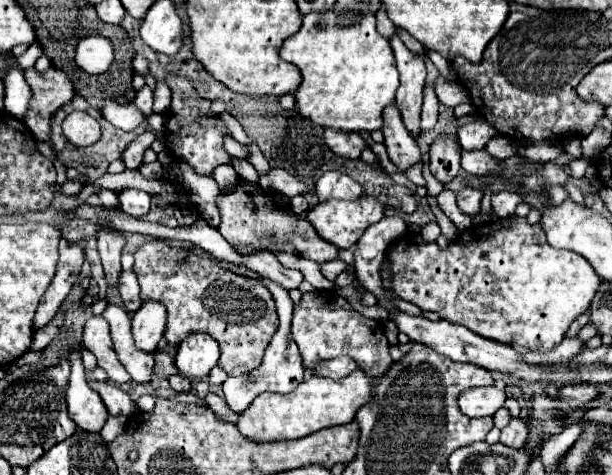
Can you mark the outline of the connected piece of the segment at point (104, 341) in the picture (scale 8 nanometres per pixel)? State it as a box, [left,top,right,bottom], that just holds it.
[83,317,131,383]

